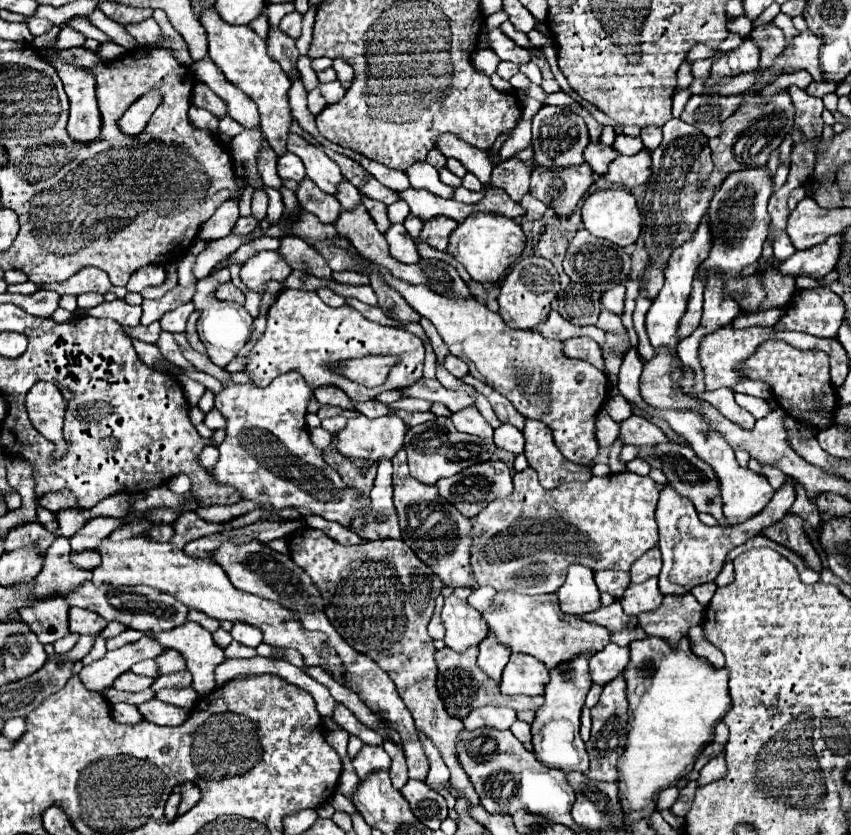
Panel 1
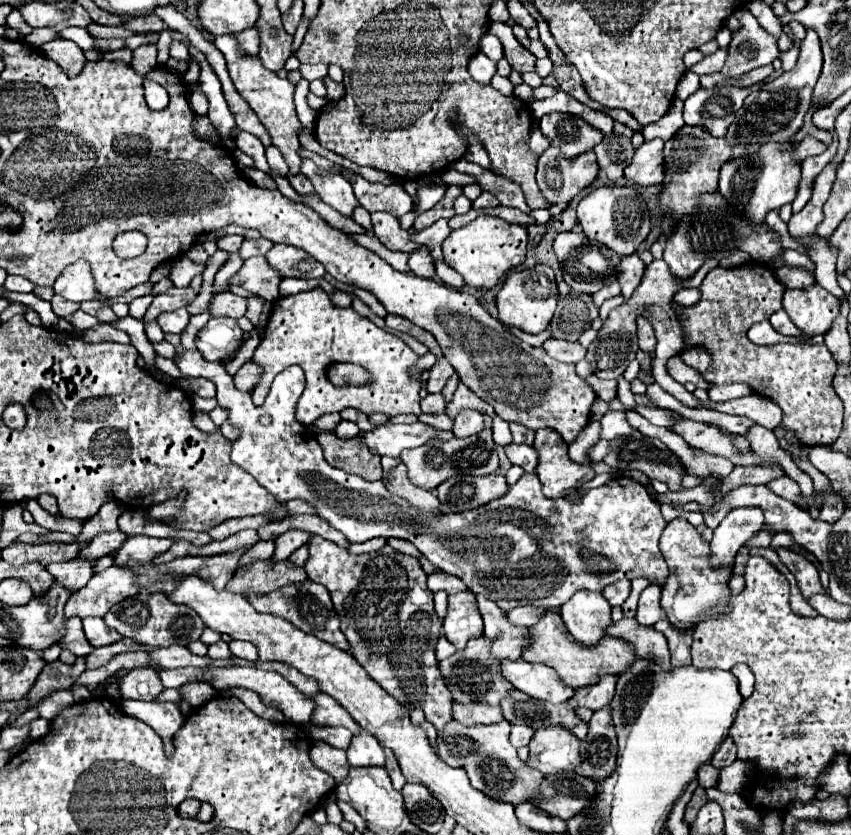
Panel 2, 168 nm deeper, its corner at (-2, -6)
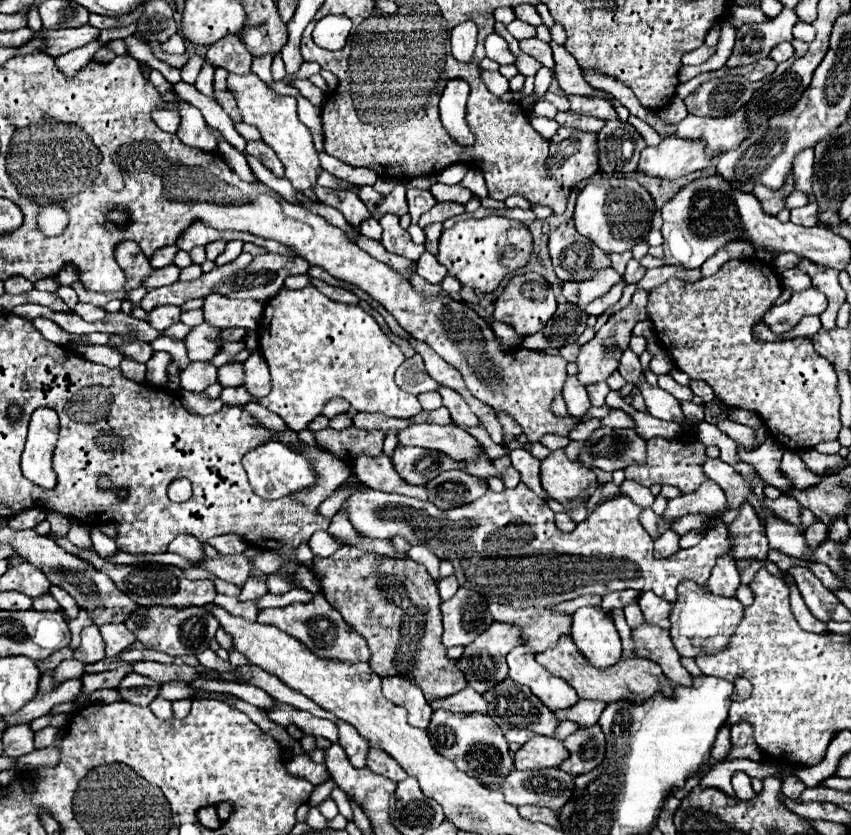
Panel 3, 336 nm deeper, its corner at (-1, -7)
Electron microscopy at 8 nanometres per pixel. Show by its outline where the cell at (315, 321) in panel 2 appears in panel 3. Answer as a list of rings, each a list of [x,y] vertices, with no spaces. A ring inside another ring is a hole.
[[[315,286],[301,290],[281,288],[267,304],[259,322],[259,346],[269,364],[273,390],[259,404],[279,414],[285,424],[301,432],[321,414],[327,400],[341,396],[357,412],[383,412],[387,416],[411,418],[423,408],[417,396],[397,388],[393,376],[405,360],[379,324],[361,306],[333,302]],[[373,392],[373,398],[365,394]]]

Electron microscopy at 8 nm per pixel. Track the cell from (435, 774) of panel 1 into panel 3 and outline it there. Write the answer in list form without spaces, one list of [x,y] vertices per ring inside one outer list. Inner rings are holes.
[[[387,676],[383,678],[383,694],[387,700],[407,708],[407,720],[413,726],[427,726],[433,714],[433,708],[427,704],[421,688],[405,676]]]

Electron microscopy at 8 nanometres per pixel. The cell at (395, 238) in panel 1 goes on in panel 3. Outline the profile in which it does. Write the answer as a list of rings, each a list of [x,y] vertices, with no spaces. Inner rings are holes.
[[[423,252],[419,262],[417,262],[417,274],[421,278],[425,278],[431,284],[441,284],[443,278],[447,276],[447,268],[443,264],[437,262],[437,258],[431,252]]]

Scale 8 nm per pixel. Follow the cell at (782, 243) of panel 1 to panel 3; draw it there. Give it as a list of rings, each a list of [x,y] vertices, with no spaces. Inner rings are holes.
[[[793,172],[791,176],[787,176],[787,184],[783,184],[783,188],[779,190],[771,190],[771,188],[755,188],[755,198],[761,202],[763,212],[769,212],[771,216],[775,216],[777,212],[781,212],[785,208],[785,200],[787,196],[795,190],[795,180],[793,180]]]

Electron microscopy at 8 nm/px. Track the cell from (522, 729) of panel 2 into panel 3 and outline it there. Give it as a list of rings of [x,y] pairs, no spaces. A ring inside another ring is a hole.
[[[513,728],[513,730],[507,730],[505,732],[505,738],[511,742],[511,744],[525,744],[529,738],[533,738],[535,734],[531,730],[523,730],[523,728]]]

